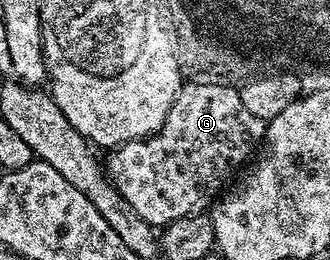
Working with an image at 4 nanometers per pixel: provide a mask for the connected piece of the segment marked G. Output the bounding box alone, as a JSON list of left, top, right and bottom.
[107,78,266,226]

